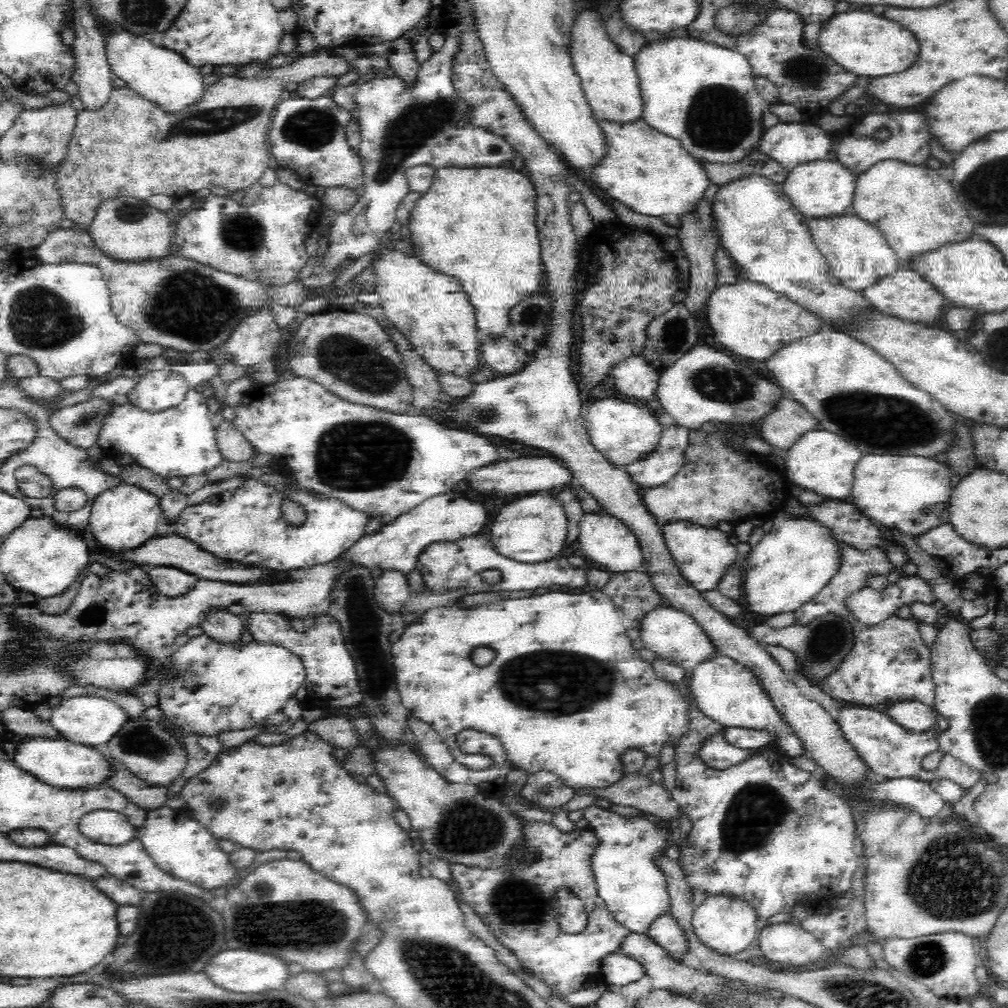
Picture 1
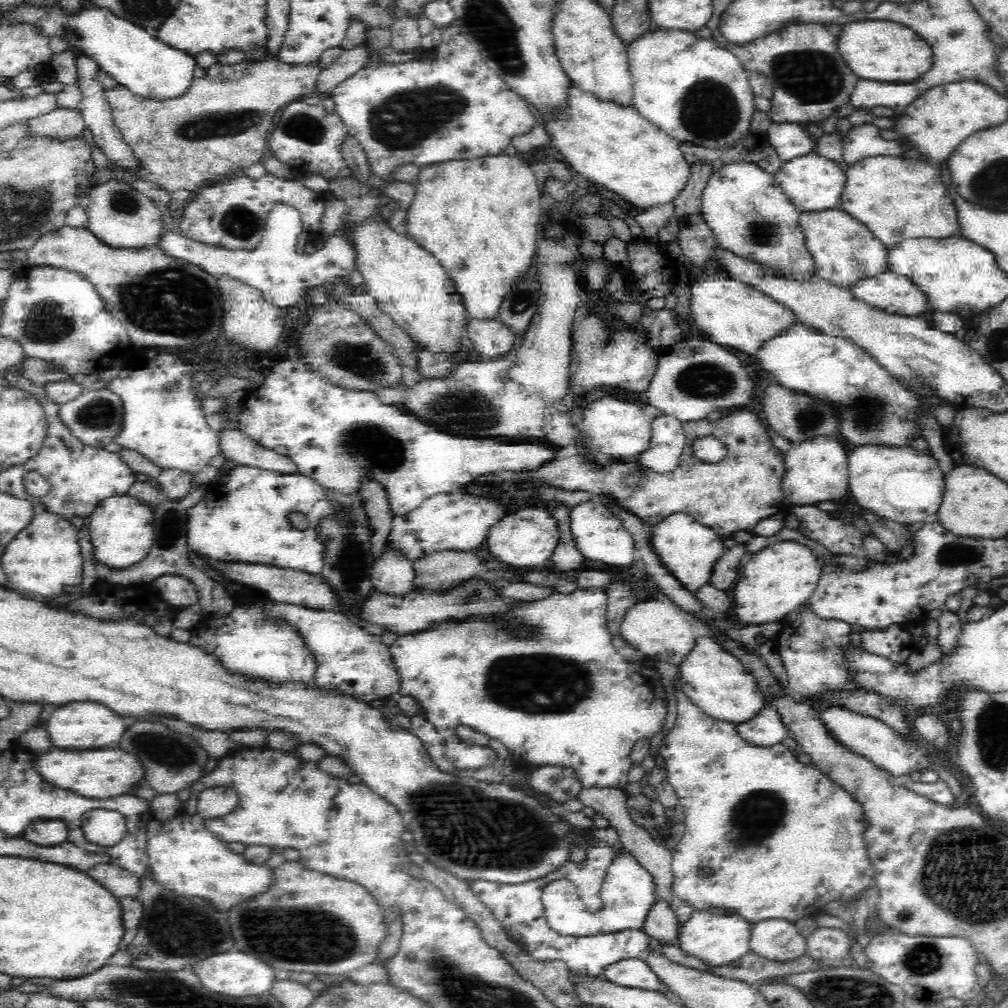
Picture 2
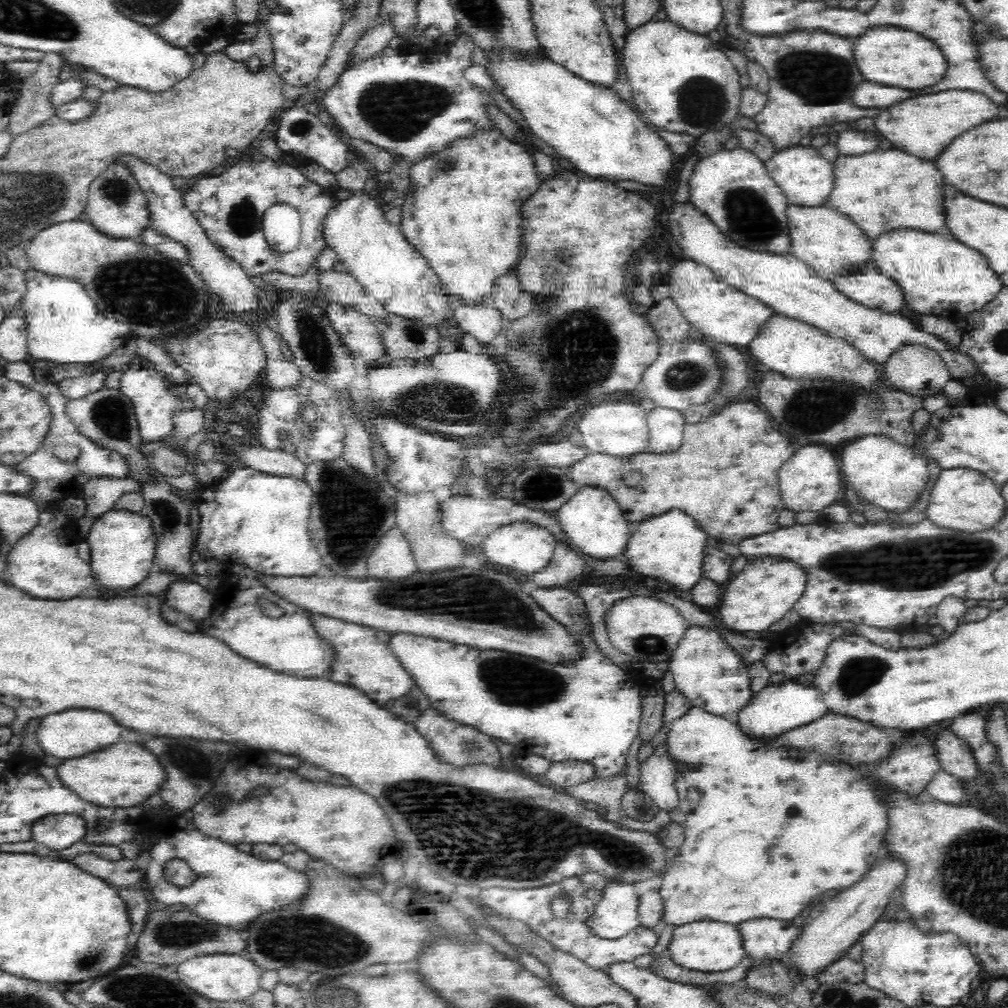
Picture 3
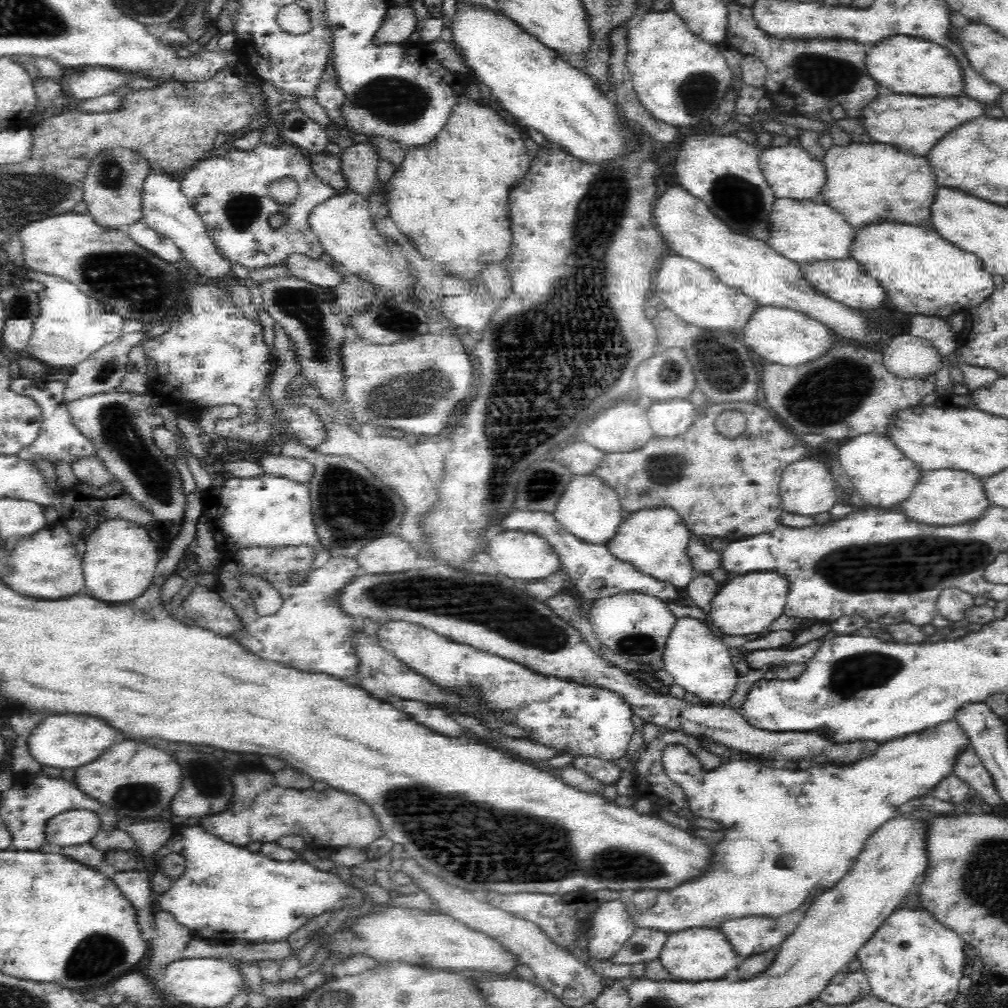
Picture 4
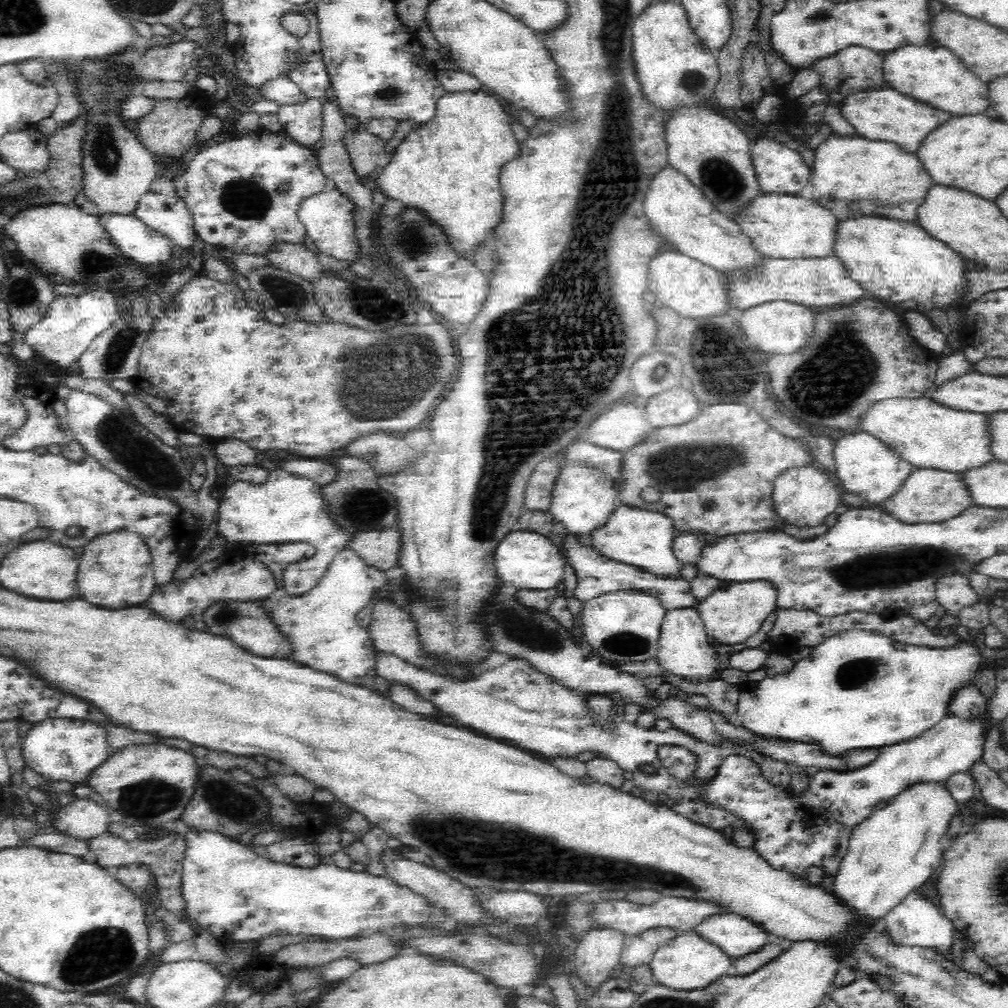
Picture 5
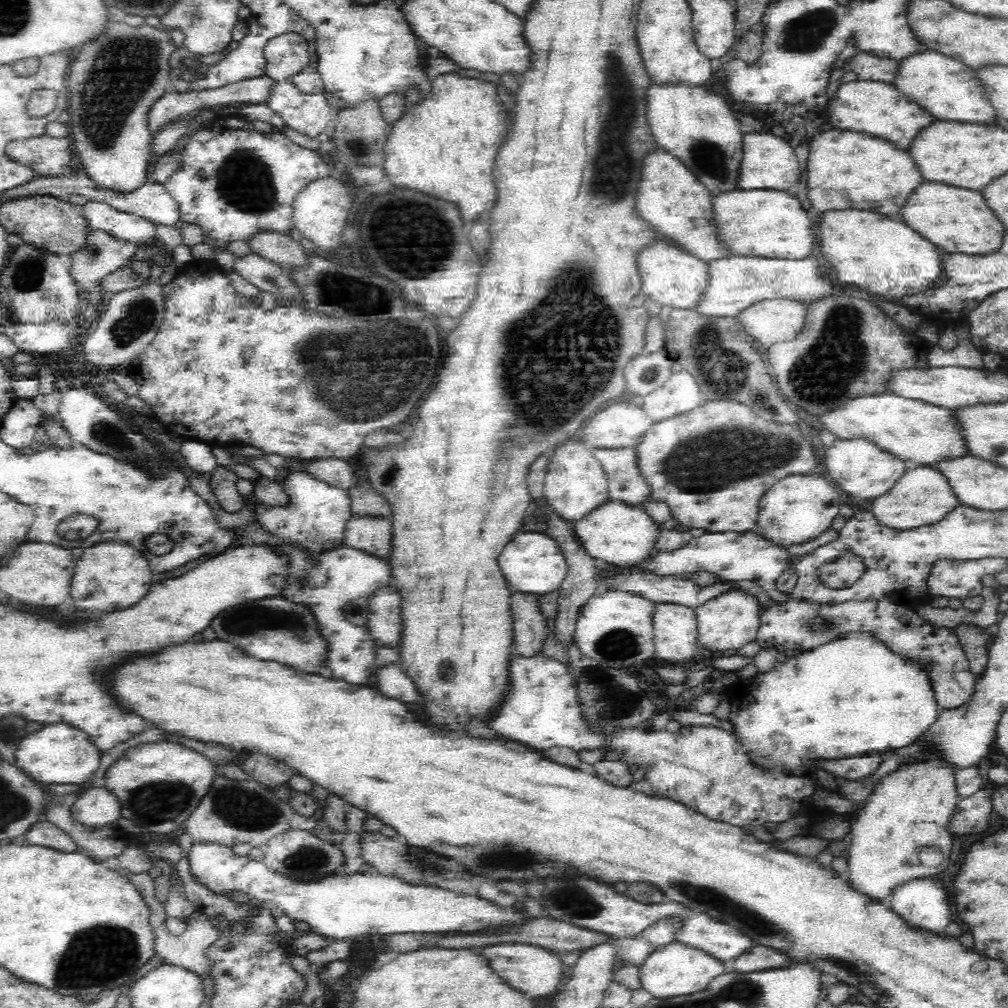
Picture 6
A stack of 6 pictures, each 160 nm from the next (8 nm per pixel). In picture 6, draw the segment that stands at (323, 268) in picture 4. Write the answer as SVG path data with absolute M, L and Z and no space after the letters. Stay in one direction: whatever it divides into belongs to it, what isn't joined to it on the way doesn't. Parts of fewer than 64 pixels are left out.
M263 230L250 235L245 241L252 253L270 259L282 268L305 265L307 255L290 234Z

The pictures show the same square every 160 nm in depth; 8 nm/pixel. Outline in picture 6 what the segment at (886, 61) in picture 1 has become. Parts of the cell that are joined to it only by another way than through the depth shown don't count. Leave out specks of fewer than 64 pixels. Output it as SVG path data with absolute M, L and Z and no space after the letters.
M926 50L900 62L894 86L898 86L902 94L924 108L932 118L984 126L1004 124L976 78L975 71L944 54Z

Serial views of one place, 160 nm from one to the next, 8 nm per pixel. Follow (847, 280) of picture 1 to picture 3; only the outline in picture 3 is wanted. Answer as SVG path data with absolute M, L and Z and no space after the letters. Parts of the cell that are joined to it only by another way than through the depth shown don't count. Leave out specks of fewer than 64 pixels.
M788 205L786 218L789 253L810 266L821 279L831 280L870 260L871 239L845 214L830 205Z

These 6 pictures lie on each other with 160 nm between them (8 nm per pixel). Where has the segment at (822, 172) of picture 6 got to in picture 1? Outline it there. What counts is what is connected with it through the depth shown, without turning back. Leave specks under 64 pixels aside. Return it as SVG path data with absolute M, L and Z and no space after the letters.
M896 159L875 162L855 177L849 211L884 234L901 264L912 255L973 238L972 218L966 216L950 182L926 164L914 166Z

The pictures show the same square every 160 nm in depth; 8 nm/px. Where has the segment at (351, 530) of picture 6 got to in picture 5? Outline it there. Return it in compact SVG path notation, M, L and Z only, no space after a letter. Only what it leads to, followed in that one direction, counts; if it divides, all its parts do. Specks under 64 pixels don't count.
M396 525L380 530L360 530L352 536L348 548L379 570L390 570L397 566L400 530Z

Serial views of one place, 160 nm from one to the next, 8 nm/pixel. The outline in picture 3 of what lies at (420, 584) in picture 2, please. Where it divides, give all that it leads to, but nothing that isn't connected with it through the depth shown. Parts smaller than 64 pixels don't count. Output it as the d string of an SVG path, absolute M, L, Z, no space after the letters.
M406 491L395 492L396 527L404 533L411 552L414 555L417 568L424 572L438 572L438 570L454 570L461 566L460 557L466 548L458 540L447 534L443 526L441 504L432 492Z

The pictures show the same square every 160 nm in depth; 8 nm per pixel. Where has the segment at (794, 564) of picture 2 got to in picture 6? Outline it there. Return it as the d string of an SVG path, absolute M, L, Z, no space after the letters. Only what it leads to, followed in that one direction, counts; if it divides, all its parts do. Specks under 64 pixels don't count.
M732 590L732 592L722 594L718 598L712 598L695 609L696 643L700 648L711 650L713 653L726 652L726 650L735 651L753 642L760 626L758 609L756 597L742 592L742 590Z

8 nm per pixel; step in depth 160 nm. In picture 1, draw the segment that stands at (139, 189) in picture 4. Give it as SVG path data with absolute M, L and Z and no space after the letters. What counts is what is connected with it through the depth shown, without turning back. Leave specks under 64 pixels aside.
M117 196L102 199L86 231L94 244L110 257L130 261L162 258L170 248L170 222L164 212L148 205L147 199Z

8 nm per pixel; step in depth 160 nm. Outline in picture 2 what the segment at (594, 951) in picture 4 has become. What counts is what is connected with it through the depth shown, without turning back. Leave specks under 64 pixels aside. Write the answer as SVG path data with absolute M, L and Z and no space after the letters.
M620 853L608 866L602 883L602 906L597 910L587 910L580 900L577 888L566 878L554 880L541 892L542 911L547 918L547 925L556 932L575 937L614 934L624 930L643 928L646 913L656 900L655 885L650 873L638 864L629 853Z

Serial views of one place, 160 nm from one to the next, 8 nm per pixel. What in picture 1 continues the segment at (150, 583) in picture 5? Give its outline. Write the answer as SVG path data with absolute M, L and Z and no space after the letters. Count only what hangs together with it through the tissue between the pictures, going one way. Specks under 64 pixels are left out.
M122 482L120 486L104 490L94 498L87 530L93 535L101 552L123 560L122 553L137 550L157 538L156 526L162 514L158 497Z

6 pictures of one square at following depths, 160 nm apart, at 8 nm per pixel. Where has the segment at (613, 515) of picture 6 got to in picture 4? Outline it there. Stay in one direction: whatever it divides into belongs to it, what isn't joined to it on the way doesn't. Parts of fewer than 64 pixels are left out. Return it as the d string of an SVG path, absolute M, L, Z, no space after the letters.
M667 507L643 509L625 514L616 528L616 534L605 546L610 554L631 564L635 570L684 589L696 575L686 557L686 544L691 536L673 509Z

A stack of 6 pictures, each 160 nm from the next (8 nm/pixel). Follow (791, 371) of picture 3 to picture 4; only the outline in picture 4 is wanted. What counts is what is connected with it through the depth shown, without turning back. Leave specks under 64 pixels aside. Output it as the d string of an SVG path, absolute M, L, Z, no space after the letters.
M762 306L756 307L742 330L742 340L756 354L760 354L766 362L786 366L806 362L821 355L834 342L834 335L829 328L804 312L790 307Z

